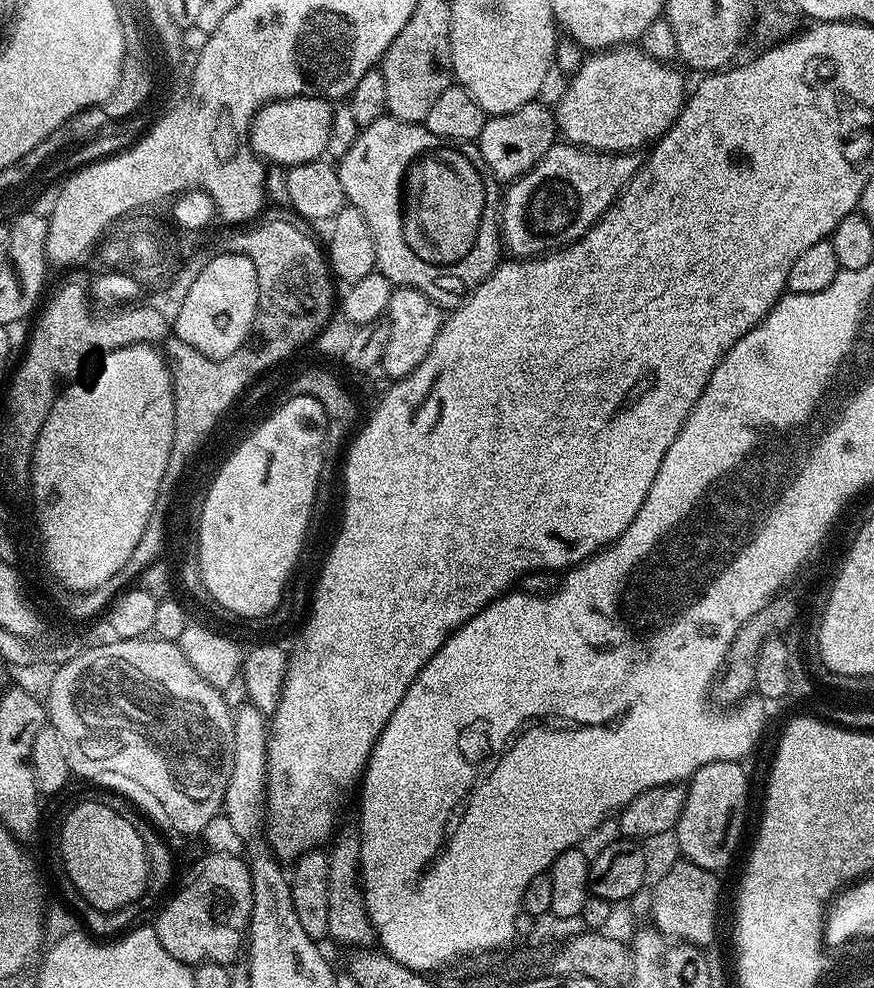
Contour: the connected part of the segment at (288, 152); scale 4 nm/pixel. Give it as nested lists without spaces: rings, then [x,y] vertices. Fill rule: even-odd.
[[[295,96],[292,99],[273,100],[256,112],[249,132],[249,144],[252,151],[267,163],[274,162],[282,168],[296,167],[321,159],[327,153],[326,141],[333,125],[333,103],[318,96]]]

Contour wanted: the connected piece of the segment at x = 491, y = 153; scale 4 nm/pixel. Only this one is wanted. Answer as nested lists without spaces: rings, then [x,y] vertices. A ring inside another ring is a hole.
[[[533,102],[510,114],[488,116],[482,126],[478,147],[486,166],[500,182],[511,182],[526,175],[557,143],[556,113],[541,102]]]

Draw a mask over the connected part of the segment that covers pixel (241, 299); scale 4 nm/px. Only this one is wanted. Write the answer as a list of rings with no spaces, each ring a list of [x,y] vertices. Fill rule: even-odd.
[[[224,250],[218,255],[221,256],[213,255],[208,259],[202,274],[194,278],[194,286],[190,286],[190,294],[186,294],[186,302],[182,302],[178,317],[181,338],[188,340],[192,352],[200,352],[202,355],[211,352],[215,356],[224,356],[224,353],[232,352],[240,344],[239,336],[247,332],[250,310],[258,303],[258,274],[254,262],[250,262],[250,258],[246,258],[238,250]],[[195,312],[201,312],[200,320]],[[211,312],[232,320],[235,328],[228,324],[220,325],[211,316]]]

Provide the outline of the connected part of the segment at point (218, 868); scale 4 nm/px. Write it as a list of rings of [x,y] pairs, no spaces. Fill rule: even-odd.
[[[212,852],[200,860],[200,873],[156,916],[154,927],[166,954],[189,966],[197,964],[231,965],[246,944],[248,919],[252,913],[252,875],[243,855]],[[216,896],[229,900],[224,916],[212,913]]]

